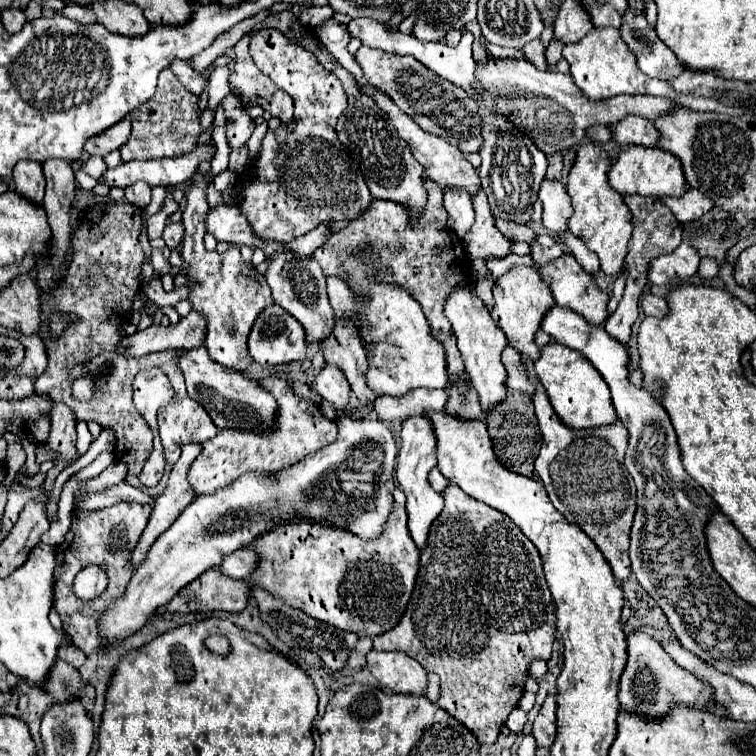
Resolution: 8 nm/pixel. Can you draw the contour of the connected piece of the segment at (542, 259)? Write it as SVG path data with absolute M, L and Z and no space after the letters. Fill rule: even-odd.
M533 244L533 254L531 254L531 256L533 256L533 260L535 260L539 266L543 266L543 264L547 264L547 262L552 262L561 255L563 255L563 251L559 244L555 244L550 248L539 248L537 244Z

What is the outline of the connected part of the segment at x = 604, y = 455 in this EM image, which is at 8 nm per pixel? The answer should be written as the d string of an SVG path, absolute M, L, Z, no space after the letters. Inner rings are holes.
M521 354L521 362L525 364L529 382L535 386L535 394L531 398L543 434L543 446L535 460L539 480L543 482L553 506L567 518L567 522L577 524L597 544L615 578L625 580L631 574L629 532L635 514L635 492L623 472L629 432L621 420L607 426L597 426L593 430L573 430L565 426L555 414L529 356Z

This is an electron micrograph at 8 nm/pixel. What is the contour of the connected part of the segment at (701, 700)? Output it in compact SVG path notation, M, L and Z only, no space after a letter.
M643 630L627 632L627 666L619 680L619 702L629 712L655 718L667 714L671 704L687 704L691 708L703 708L713 702L709 686L701 684L699 678L677 666L663 646Z

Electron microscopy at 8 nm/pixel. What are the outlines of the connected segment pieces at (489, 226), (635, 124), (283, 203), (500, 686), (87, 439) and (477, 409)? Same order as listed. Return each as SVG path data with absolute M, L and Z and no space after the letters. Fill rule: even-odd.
M483 190L473 196L475 208L475 224L463 236L463 244L471 258L487 258L487 256L505 256L511 252L511 240L507 240L493 224L493 216L489 210L489 202Z
M627 116L617 124L609 126L611 130L611 140L617 142L619 146L631 146L631 144L641 144L641 146L655 146L657 144L657 130L651 124L651 120L637 118L637 116Z
M275 28L257 30L251 36L249 54L255 60L255 64L263 70L263 74L269 76L287 94L291 94L295 102L295 114L289 124L279 126L277 130L273 130L273 134L267 132L255 162L249 166L245 174L247 186L241 192L241 198L245 200L237 204L239 212L247 218L255 236L259 236L263 242L281 242L281 244L287 244L307 234L309 230L313 230L315 226L323 222L357 218L361 212L367 210L371 202L371 194L369 194L369 188L365 184L359 164L351 158L345 144L337 138L337 132L335 132L335 124L347 106L345 92L343 92L339 78L333 72L327 72L317 62L313 52L305 50L297 42L291 42Z
M447 486L443 492L445 498L445 508L443 512L437 516L437 520L431 524L429 530L429 538L425 548L421 550L421 560L419 560L419 574L415 580L415 590L411 594L411 600L407 604L407 610L403 614L403 618L399 620L399 624L379 636L373 636L373 648L375 650L399 650L405 652L407 656L413 656L427 672L433 672L441 678L441 698L439 698L439 706L449 712L453 718L457 718L467 730L473 732L473 736L477 738L479 746L493 746L497 742L499 736L499 728L505 724L509 712L517 706L521 694L523 694L523 684L527 680L527 668L531 664L531 660L535 658L543 658L549 660L551 658L551 648L555 642L555 604L551 598L551 592L545 584L545 578L541 576L541 556L537 552L537 548L533 546L533 542L511 522L511 518L507 518L505 514L501 514L495 508L489 508L483 502L473 500L471 496L467 496L459 486Z
M77 422L77 452L83 456L91 446L91 432L87 430L85 422Z
M467 374L457 382L451 380L445 386L445 392L449 394L449 400L445 404L445 412L449 416L457 416L461 420L483 420L485 418L479 398L477 398L477 390L473 388Z

